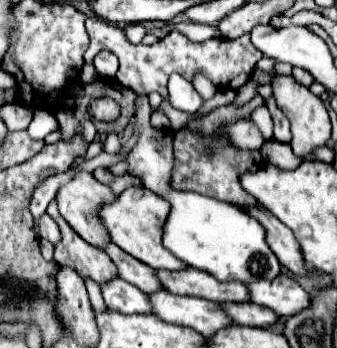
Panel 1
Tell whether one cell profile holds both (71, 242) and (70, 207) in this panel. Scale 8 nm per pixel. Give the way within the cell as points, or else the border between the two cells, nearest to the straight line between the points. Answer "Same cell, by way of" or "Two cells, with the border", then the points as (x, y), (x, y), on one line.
Two cells, with the border (55, 201), (57, 202), (57, 209), (59, 209), (61, 217), (64, 217), (64, 220), (76, 231), (78, 236), (81, 236), (88, 244), (105, 250)

